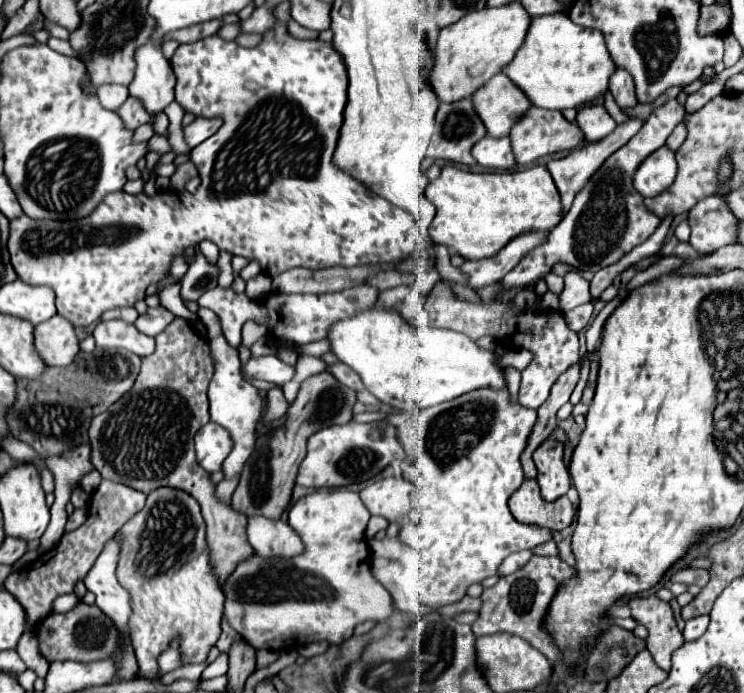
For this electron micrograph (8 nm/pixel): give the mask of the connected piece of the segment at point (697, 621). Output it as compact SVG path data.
M698 616L698 618L692 618L686 622L686 628L684 628L684 640L696 640L700 638L706 628L708 628L708 616Z

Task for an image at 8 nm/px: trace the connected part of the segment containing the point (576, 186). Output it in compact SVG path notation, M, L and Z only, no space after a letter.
M629 118L626 122L617 125L616 130L614 130L608 138L604 138L604 140L600 140L600 142L596 142L596 144L594 144L594 142L588 142L584 148L574 150L574 152L568 154L566 158L548 162L546 168L548 168L548 172L552 174L552 178L554 178L554 182L556 182L556 188L558 188L558 192L560 192L560 198L562 198L562 216L570 210L570 206L572 206L576 194L588 184L588 178L592 178L592 174L606 162L606 158L612 156L618 148L622 148L622 146L640 130L643 123L644 121L641 119Z

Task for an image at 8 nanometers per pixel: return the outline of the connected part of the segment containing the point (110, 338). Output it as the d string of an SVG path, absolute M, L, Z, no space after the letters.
M122 320L98 322L94 328L98 348L126 348L138 356L148 356L154 350L154 338L138 332L132 324Z

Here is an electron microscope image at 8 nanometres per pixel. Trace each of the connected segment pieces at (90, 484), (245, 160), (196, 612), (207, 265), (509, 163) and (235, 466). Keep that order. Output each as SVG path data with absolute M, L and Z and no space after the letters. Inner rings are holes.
M90 470L88 474L84 474L84 478L82 478L80 486L82 486L82 490L84 490L86 494L92 494L92 492L94 492L94 488L100 484L100 480L102 480L100 472L98 472L98 470Z
M276 22L274 30L268 30L264 34L264 42L256 48L242 48L236 42L226 42L220 36L208 36L192 44L180 44L174 56L170 58L172 70L178 78L176 84L176 102L184 108L184 112L194 114L196 118L220 118L222 126L214 136L198 144L198 172L202 178L202 184L196 194L184 192L178 194L174 190L170 192L156 192L156 196L148 198L146 194L136 194L130 196L124 190L108 194L98 208L84 218L78 220L34 220L28 218L26 214L10 220L10 238L8 238L8 252L12 258L12 266L18 274L20 280L32 284L32 286L50 286L56 294L56 306L58 314L68 318L74 326L88 326L100 320L100 316L106 310L118 308L118 306L134 306L136 300L144 298L144 292L150 284L156 284L164 274L170 270L170 260L176 254L184 254L186 248L198 246L202 240L212 240L220 250L228 250L234 256L244 256L248 260L258 260L262 266L262 272L266 274L280 274L284 270L290 270L292 266L308 266L308 268L320 268L320 266L358 266L358 264L392 264L400 262L408 256L414 254L420 242L420 226L416 218L394 206L392 202L376 196L370 192L362 182L352 178L348 172L340 170L332 162L332 154L336 148L338 132L342 126L342 112L346 104L346 86L348 86L348 76L344 72L344 62L340 62L340 54L330 48L330 44L320 42L320 40L296 40L288 34L288 30L280 30L280 22ZM214 178L224 178L224 194L216 196L216 180Z
M178 488L152 490L140 514L132 516L132 520L128 520L116 534L120 538L116 576L132 594L132 646L140 670L144 670L144 674L152 674L152 670L156 670L156 654L168 646L168 638L172 638L172 634L180 634L180 646L184 650L184 658L188 658L188 664L204 662L220 636L224 594L220 590L214 566L210 564L206 524L200 514L198 500Z
M196 252L192 256L192 262L188 264L188 272L180 280L180 284L182 284L180 296L186 300L200 298L200 294L204 294L204 290L218 286L218 276L220 276L218 264L208 262L202 252Z
M486 136L472 148L472 156L478 160L478 164L500 168L500 170L510 170L510 168L516 168L518 164L512 152L510 138Z
M200 308L198 310L200 320L204 322L204 326L208 328L208 340L212 346L212 358L216 360L216 374L210 382L210 390L208 390L208 398L210 398L210 416L212 422L224 426L230 432L230 438L234 442L232 452L228 454L228 458L224 460L224 474L226 476L234 476L240 474L240 466L244 466L244 462L248 460L248 456L254 450L254 440L256 440L256 422L262 410L262 400L258 396L256 386L248 384L246 380L242 380L240 376L240 360L238 360L238 350L232 348L222 330L220 330L220 322L216 318L216 314L208 308Z

